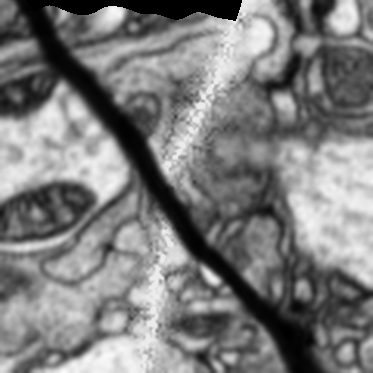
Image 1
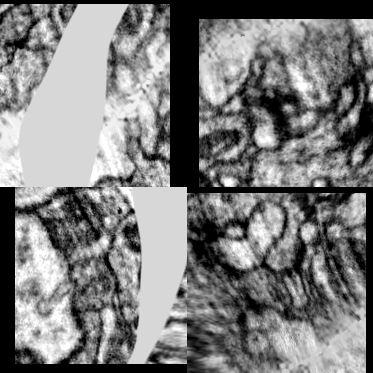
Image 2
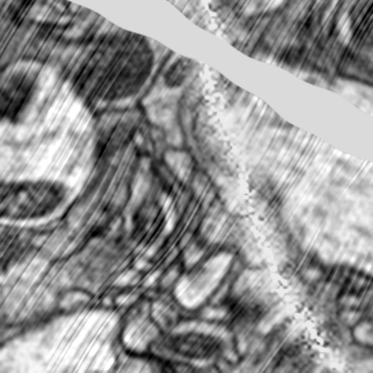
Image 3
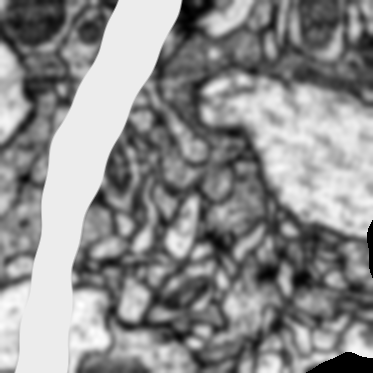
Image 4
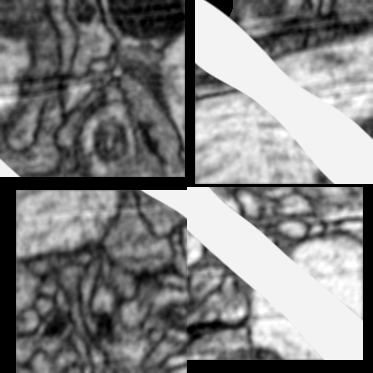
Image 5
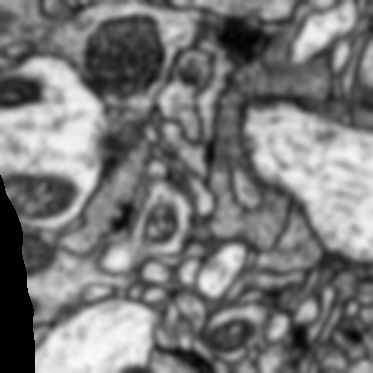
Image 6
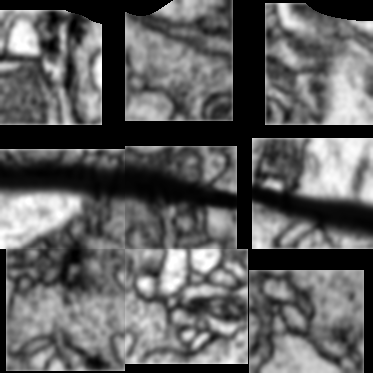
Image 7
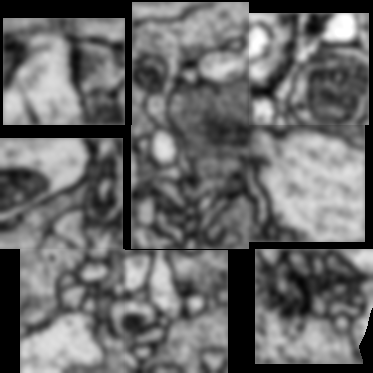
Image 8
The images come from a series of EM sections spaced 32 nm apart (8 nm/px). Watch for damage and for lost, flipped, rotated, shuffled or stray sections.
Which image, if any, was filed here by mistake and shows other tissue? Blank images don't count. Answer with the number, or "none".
none

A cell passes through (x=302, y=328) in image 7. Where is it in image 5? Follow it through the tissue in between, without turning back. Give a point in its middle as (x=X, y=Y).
(x=358, y=228)

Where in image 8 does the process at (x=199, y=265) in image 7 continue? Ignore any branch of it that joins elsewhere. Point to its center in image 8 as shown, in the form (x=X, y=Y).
(x=131, y=271)

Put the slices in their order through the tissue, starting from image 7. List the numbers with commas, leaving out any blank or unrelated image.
7, 8, 1, 2, 4, 3, 5, 6

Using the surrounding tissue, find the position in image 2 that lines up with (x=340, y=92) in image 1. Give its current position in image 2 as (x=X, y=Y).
(x=342, y=287)

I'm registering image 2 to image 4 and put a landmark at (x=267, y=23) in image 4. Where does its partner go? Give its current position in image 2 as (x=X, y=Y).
(x=290, y=264)

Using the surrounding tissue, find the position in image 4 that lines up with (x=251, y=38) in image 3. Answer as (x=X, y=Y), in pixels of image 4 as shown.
(x=222, y=54)

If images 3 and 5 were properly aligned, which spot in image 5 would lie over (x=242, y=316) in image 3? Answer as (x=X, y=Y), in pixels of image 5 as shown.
(x=153, y=280)

